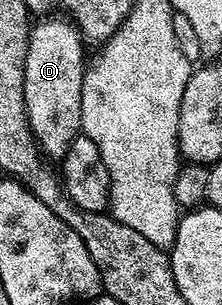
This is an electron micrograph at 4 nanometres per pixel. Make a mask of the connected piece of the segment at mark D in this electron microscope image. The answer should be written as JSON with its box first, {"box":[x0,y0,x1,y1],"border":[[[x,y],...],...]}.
{"box":[24,17,86,161],"border":[[[44,17],[40,24],[33,26],[28,32],[28,56],[26,57],[26,81],[24,82],[24,92],[26,93],[26,113],[30,121],[30,129],[34,133],[36,143],[40,146],[41,152],[49,160],[59,161],[64,158],[66,149],[70,149],[70,141],[74,141],[74,137],[81,135],[80,118],[82,117],[82,81],[84,80],[84,72],[86,70],[86,58],[84,59],[84,46],[86,40],[80,33],[80,28],[75,23],[67,18],[59,17],[60,19],[48,19],[52,17]]]}

